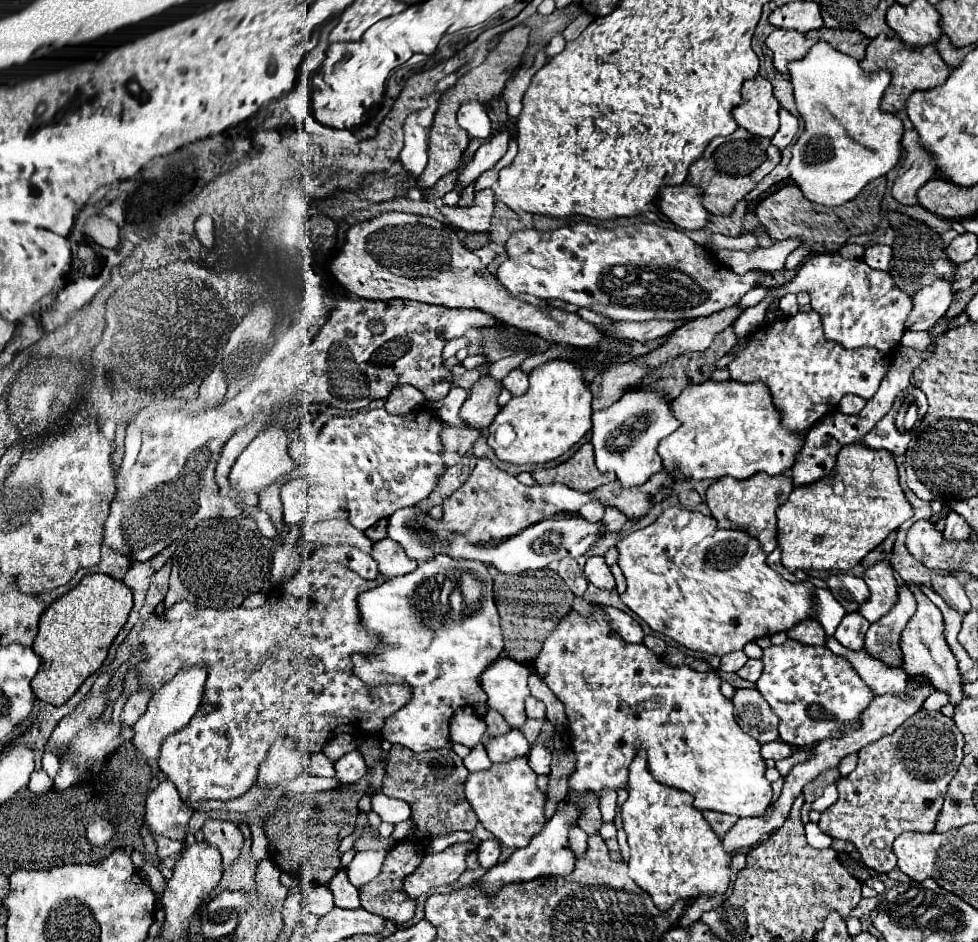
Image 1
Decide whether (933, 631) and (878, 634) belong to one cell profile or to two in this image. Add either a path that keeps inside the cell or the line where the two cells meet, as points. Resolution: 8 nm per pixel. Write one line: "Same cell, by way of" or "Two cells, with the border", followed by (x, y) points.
Two cells, with the border (903, 667), (900, 635), (905, 629), (907, 622), (917, 611), (915, 595), (906, 585)

